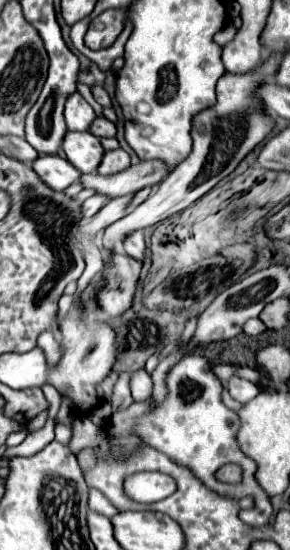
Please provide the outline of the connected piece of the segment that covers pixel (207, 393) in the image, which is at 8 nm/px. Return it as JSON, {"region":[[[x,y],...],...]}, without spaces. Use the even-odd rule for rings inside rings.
{"region":[[[190,354],[170,370],[168,400],[162,406],[152,408],[152,400],[132,404],[126,412],[114,416],[114,426],[110,424],[106,430],[108,434],[120,434],[120,432],[128,434],[132,430],[138,432],[146,444],[154,446],[156,450],[172,458],[172,462],[176,462],[178,466],[190,470],[206,488],[210,488],[220,496],[234,498],[234,500],[240,500],[244,496],[254,496],[256,508],[240,510],[238,516],[244,524],[252,528],[262,528],[270,522],[274,508],[270,496],[264,494],[262,486],[256,482],[256,462],[250,456],[246,456],[238,446],[236,434],[240,430],[240,418],[222,402],[224,384],[214,372],[216,366],[218,364],[208,360],[206,356]],[[228,462],[236,462],[244,466],[244,482],[240,486],[226,486],[222,482],[216,482],[214,472]]]}

